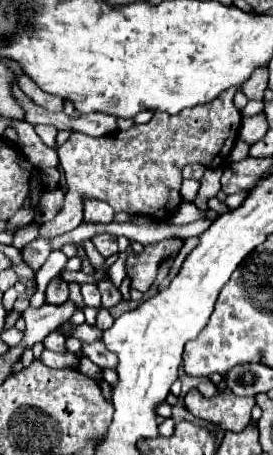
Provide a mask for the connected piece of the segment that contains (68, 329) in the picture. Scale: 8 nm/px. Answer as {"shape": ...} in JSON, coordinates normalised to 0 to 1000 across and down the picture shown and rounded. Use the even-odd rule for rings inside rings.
{"shape":[[[253,703],[231,708],[231,712],[216,716],[216,725],[223,725],[238,738],[275,738],[297,756],[311,756],[311,752],[355,752],[355,747],[370,747],[370,734],[377,734],[377,725],[363,725],[355,716],[326,716],[319,708],[267,716]]]}

